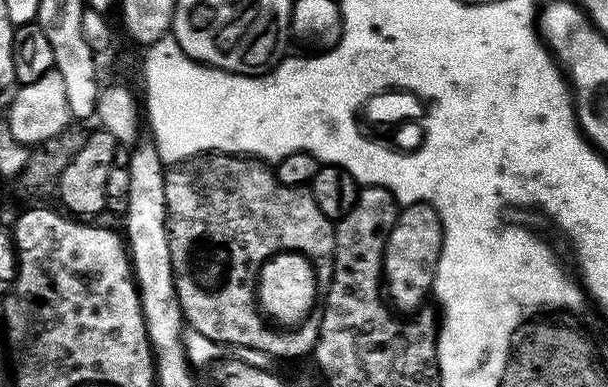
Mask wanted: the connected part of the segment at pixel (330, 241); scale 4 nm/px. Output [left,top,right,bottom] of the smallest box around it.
[164,152,336,359]

